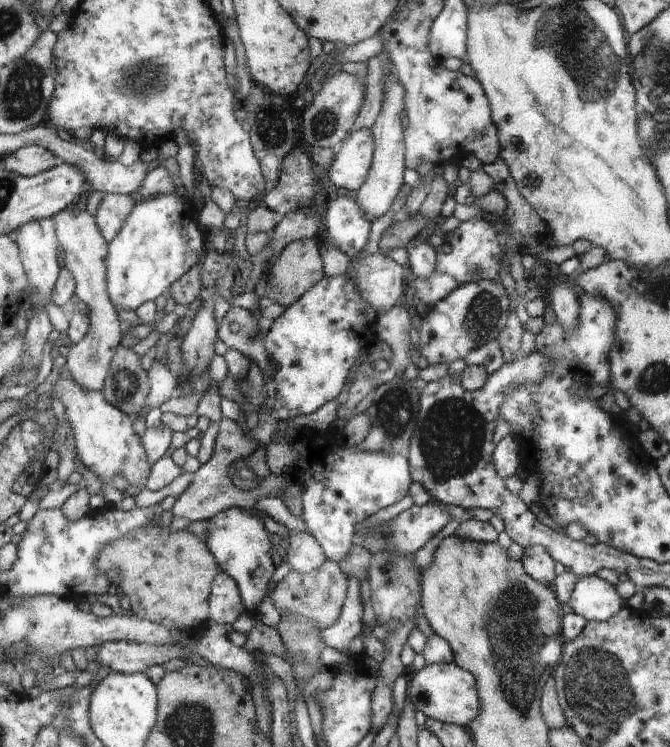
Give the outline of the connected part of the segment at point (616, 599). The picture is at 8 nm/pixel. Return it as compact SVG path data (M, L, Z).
M596 574L578 577L568 607L587 621L602 622L616 615L625 604L614 585Z

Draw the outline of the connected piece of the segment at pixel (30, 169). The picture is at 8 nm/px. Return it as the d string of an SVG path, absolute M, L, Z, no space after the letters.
M30 145L7 156L4 165L8 170L22 176L38 176L60 164L58 157L43 146Z

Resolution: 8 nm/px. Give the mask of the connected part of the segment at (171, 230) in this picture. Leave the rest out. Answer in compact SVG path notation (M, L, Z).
M185 191L136 203L136 208L126 220L124 230L110 243L109 291L118 310L138 310L144 304L158 300L177 280L192 271L198 263L202 263L208 248L208 239L205 228L198 219L200 212L201 208Z

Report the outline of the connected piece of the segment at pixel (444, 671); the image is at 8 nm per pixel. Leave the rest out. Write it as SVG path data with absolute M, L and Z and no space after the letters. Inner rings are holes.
M428 664L408 676L410 679L410 704L431 719L454 723L468 728L481 715L481 700L477 692L477 679L473 673L450 664Z

